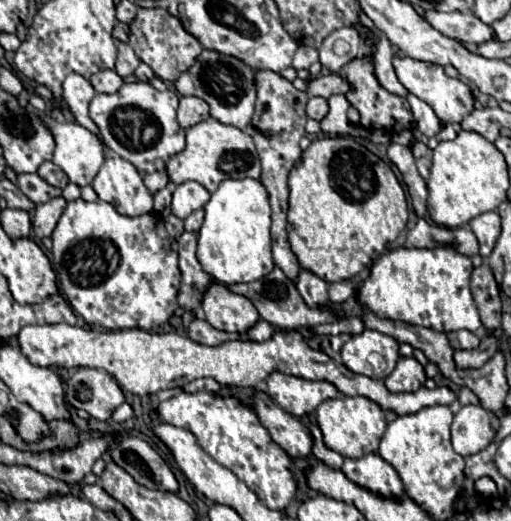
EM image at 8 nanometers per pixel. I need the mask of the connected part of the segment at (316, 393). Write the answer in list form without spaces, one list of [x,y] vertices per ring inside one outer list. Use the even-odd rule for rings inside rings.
[[[279,371],[271,373],[265,383],[269,397],[293,417],[309,415],[319,403],[337,395],[337,389],[327,381],[307,381]]]

